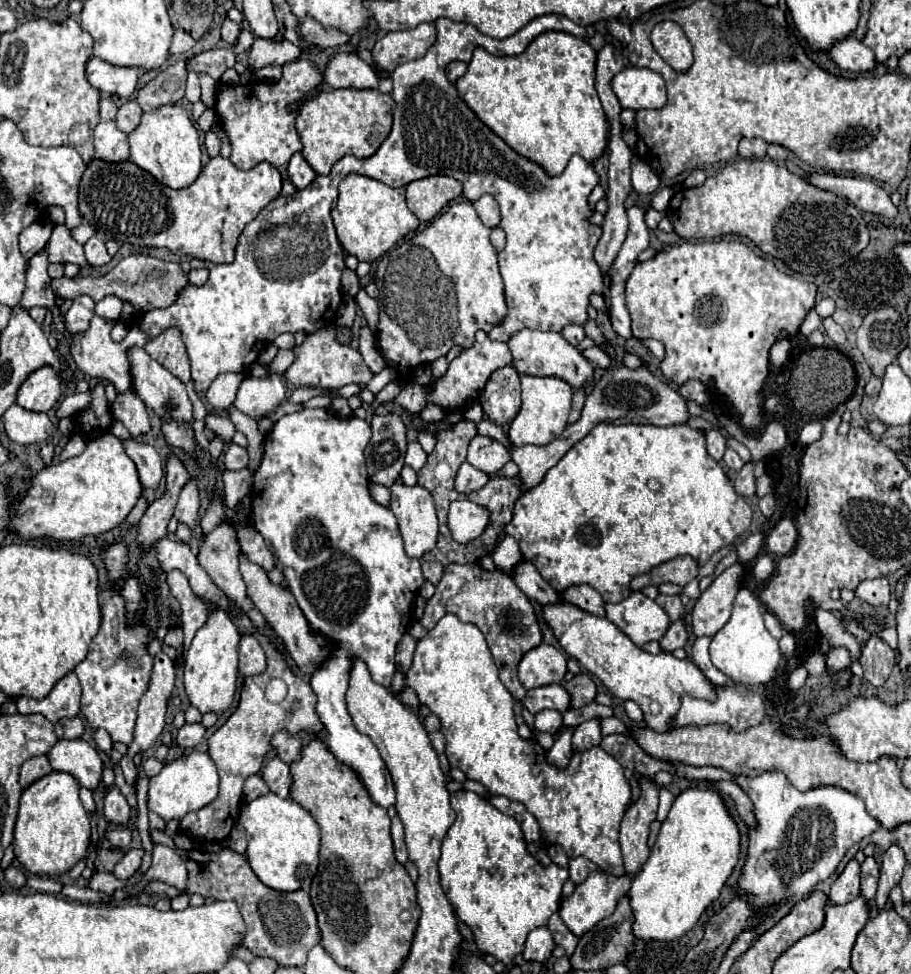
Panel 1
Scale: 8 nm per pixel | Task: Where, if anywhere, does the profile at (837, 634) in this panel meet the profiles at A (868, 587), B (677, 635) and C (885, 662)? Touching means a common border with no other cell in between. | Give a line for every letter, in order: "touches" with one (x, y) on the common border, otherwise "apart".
A: apart
B: apart
C: touches (860, 663)

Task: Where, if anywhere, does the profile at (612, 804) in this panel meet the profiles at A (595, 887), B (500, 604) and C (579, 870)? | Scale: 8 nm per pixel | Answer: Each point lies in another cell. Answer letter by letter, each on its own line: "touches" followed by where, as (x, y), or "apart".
A: touches (610, 873)
B: touches (486, 644)
C: touches (588, 860)

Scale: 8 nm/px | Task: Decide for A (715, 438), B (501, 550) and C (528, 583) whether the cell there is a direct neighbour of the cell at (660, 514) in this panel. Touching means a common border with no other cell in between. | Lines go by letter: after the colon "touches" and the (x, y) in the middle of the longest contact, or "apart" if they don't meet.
A: touches (708, 451)
B: touches (518, 544)
C: touches (542, 576)

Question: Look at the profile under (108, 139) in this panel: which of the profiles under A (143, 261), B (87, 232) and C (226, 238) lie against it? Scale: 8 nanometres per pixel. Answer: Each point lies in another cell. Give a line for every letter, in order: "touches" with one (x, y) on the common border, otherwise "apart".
A: apart
B: apart
C: touches (111, 162)

